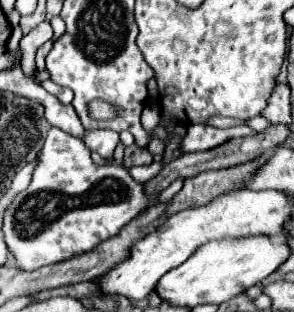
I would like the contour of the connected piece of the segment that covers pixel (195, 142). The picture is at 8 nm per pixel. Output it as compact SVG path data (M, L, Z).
M190 125L186 135L180 139L178 149L182 153L194 153L194 151L208 151L214 149L234 137L246 137L256 133L250 127L230 127L230 129L216 129L210 125Z

